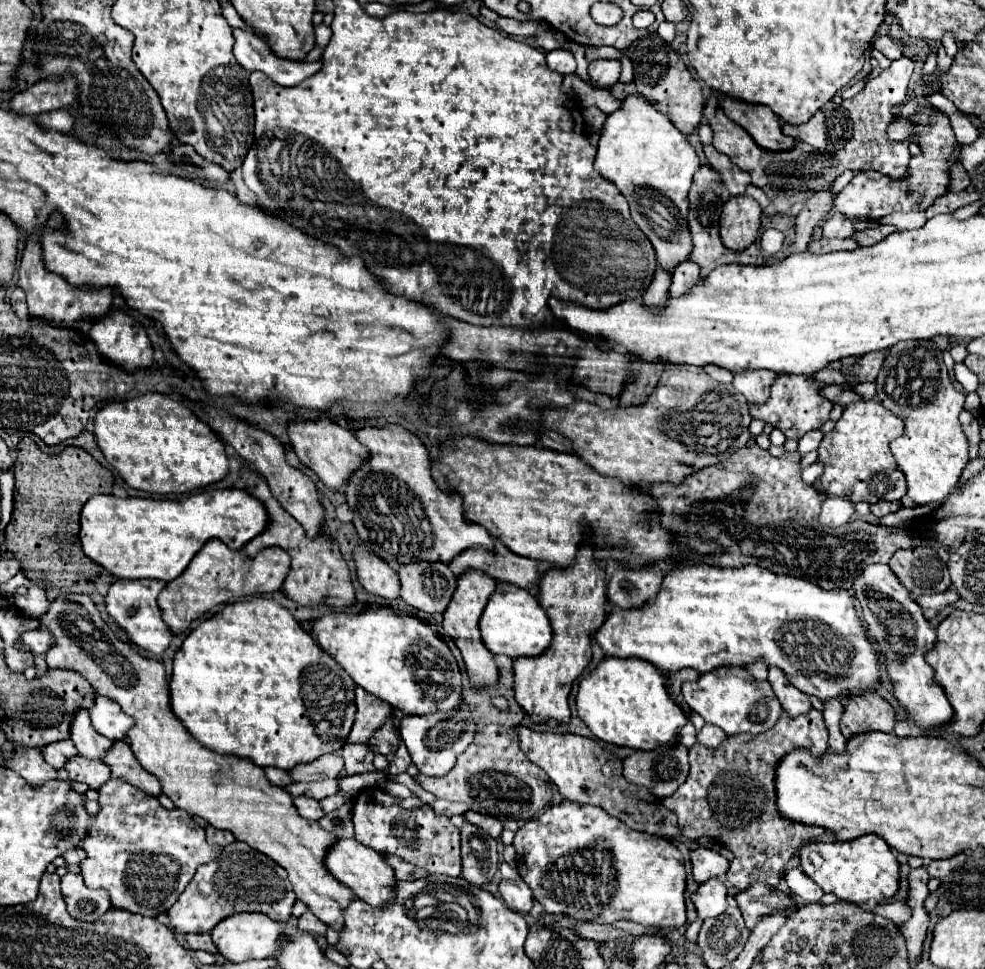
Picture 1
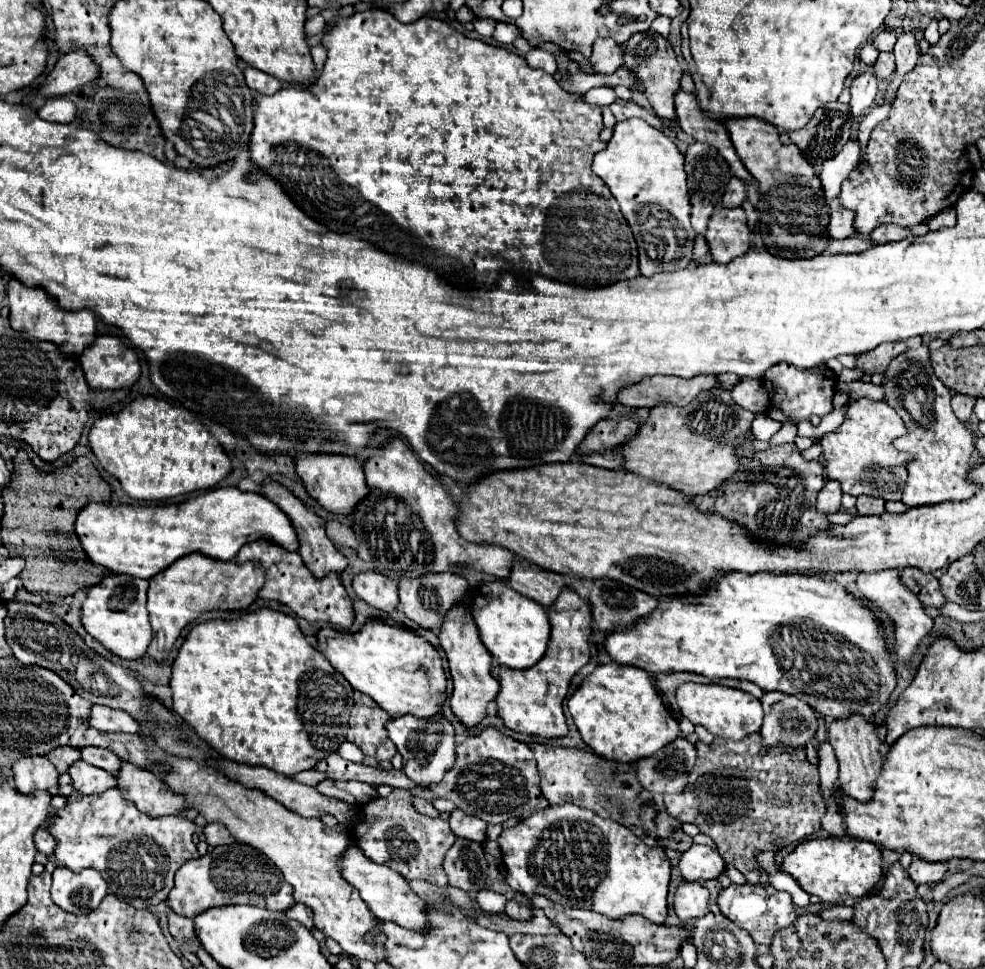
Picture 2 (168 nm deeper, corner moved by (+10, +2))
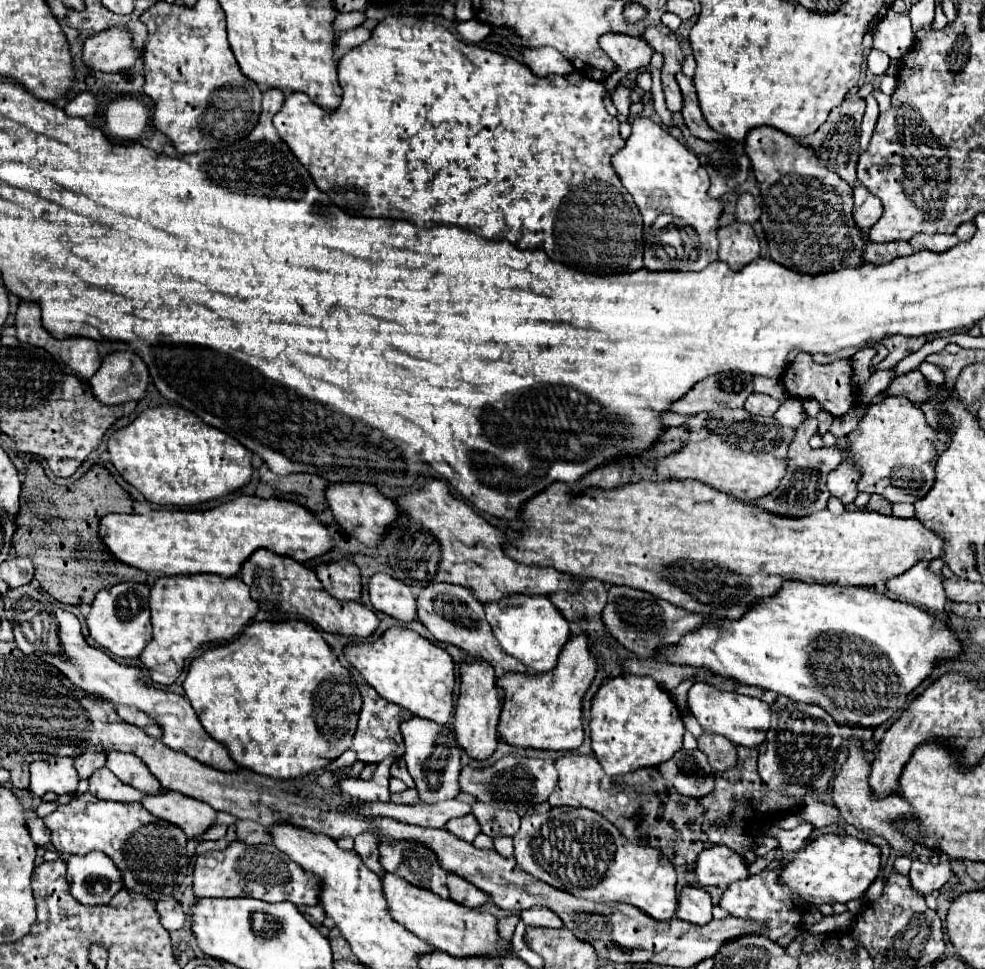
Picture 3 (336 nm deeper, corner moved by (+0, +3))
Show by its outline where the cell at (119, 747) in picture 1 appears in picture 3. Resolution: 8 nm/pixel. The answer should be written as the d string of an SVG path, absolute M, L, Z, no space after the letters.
M162 790L158 794L144 794L142 806L160 820L180 826L188 838L194 838L214 824L216 812L196 798Z

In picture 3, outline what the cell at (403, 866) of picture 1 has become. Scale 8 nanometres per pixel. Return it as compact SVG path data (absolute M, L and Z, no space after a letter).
M506 916L506 918L500 918L498 920L498 934L502 934L502 938L510 940L512 934L514 934L514 928L516 928L519 922L520 916Z

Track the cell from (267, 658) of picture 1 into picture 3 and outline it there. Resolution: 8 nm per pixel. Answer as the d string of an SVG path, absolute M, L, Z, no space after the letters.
M284 620L284 622L252 622L250 626L246 626L244 634L240 634L240 638L234 638L232 642L228 644L220 644L220 646L210 646L204 650L202 656L194 658L190 668L188 668L188 674L186 674L186 680L184 680L184 692L186 692L186 698L190 700L192 708L196 710L202 726L206 728L206 732L222 742L232 760L244 768L250 768L258 774L264 774L264 776L270 776L270 778L276 778L276 780L292 780L292 778L300 778L300 776L306 776L306 774L312 774L316 770L322 770L324 766L328 766L332 760L336 760L342 752L346 752L350 748L350 742L354 738L354 730L356 730L356 724L358 724L358 710L362 708L362 698L360 698L360 686L354 682L352 674L348 668L344 668L340 664L340 660L332 654L330 646L324 642L324 638L318 634L318 630L304 622L304 620Z

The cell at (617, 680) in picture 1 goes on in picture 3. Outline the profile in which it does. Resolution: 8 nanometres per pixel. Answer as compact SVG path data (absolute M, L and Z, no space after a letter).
M620 674L608 678L592 698L590 738L592 750L610 776L634 772L644 766L658 766L682 748L684 722L670 694L650 676Z

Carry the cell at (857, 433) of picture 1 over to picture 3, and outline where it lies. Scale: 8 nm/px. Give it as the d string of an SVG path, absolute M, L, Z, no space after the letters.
M896 396L868 406L856 430L846 436L844 458L862 470L858 480L860 492L880 494L890 502L914 504L932 488L934 460L944 452L944 446L926 424L918 404Z

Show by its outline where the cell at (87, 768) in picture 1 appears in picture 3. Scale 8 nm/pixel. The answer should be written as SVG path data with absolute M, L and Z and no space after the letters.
M106 768L94 772L90 778L90 792L102 800L114 800L114 802L140 802L142 792L134 790L130 784L124 784L120 778L114 778L114 774Z

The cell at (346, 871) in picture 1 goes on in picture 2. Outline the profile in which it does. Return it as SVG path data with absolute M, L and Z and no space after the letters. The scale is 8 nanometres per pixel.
M348 847L346 855L342 855L342 873L346 881L360 891L364 903L378 921L392 921L404 929L428 933L430 921L426 917L426 903L410 889L408 881L402 875L396 875L396 871L392 871L390 867L364 859L364 853L358 847Z

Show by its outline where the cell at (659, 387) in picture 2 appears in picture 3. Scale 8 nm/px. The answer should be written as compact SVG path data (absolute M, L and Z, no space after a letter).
M722 372L698 382L678 402L672 402L672 410L678 414L698 414L718 408L742 408L750 394L752 374Z

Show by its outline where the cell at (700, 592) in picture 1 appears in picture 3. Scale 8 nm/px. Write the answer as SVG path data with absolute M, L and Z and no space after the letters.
M790 580L784 582L774 596L756 602L742 618L724 618L716 624L702 624L694 632L684 634L678 644L664 646L658 650L658 660L694 666L698 670L706 668L714 674L736 678L740 684L754 684L796 702L818 704L836 720L836 724L876 728L904 706L906 696L930 676L936 660L954 658L960 650L962 644L944 620L930 616L912 604L892 600L860 586L840 588L838 584Z

